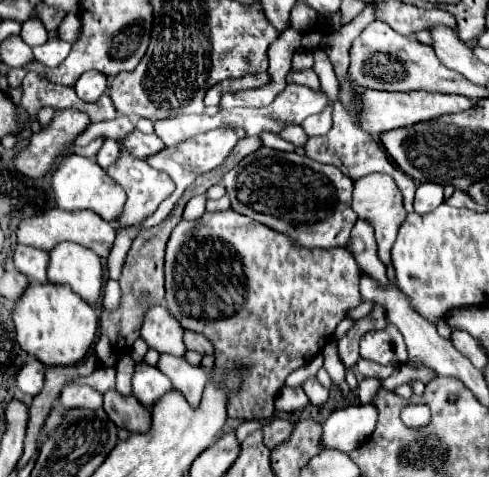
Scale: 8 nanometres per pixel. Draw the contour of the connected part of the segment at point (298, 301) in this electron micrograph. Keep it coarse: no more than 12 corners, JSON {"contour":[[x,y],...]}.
{"contour":[[233,209],[173,229],[167,309],[249,367],[231,419],[363,303],[347,249]]}

